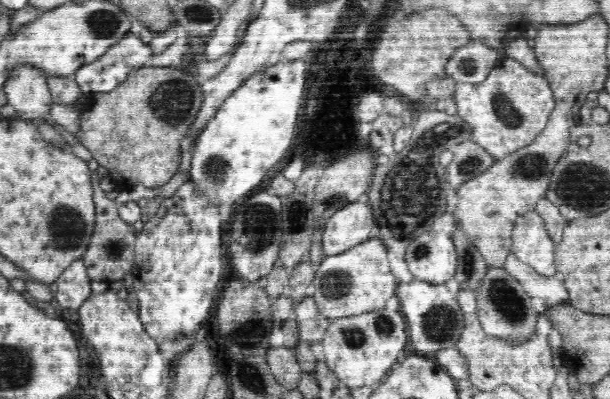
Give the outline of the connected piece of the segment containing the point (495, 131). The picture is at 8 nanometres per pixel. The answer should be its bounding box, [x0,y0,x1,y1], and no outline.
[453,57,554,160]

